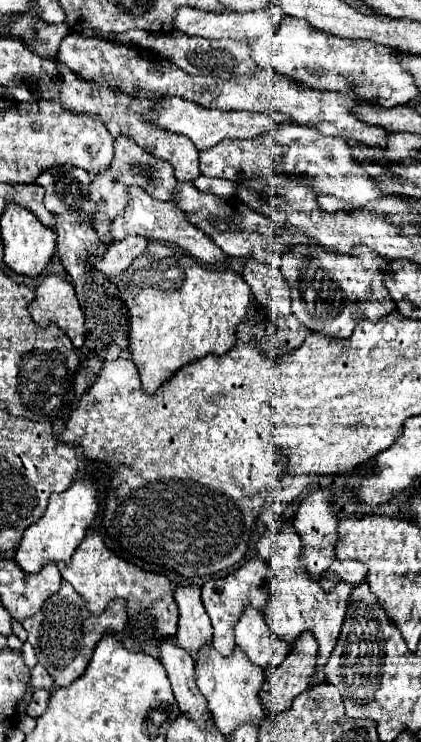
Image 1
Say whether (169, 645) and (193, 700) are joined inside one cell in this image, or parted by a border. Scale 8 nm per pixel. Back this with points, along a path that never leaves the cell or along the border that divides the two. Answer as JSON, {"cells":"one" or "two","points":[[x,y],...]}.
{"cells":"one","points":[[190,700]]}

